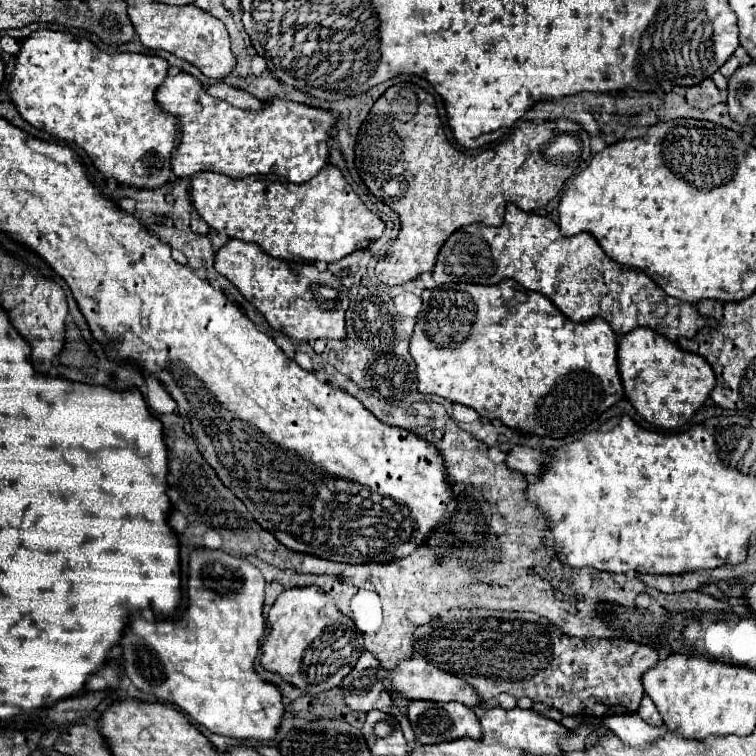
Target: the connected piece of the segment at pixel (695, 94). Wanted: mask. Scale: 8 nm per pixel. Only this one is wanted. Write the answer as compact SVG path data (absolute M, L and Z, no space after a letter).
M710 78L696 84L696 88L684 88L684 90L686 90L686 102L694 108L704 110L704 108L710 108L722 100L720 90L716 88L716 84Z

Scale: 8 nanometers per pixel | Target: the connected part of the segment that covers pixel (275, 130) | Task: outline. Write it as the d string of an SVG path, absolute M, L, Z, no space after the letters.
M186 72L168 76L156 92L156 102L180 118L182 140L174 152L172 170L178 178L212 170L230 178L278 174L290 182L306 182L328 164L328 140L338 118L324 108L274 96L260 112L240 110L208 96L202 84Z

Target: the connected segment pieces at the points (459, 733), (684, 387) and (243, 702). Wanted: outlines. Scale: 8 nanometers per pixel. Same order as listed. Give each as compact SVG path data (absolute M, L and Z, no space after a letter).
M414 700L408 704L408 720L414 726L420 744L482 738L482 726L478 716L460 702L436 704L430 700Z
M636 328L620 338L618 368L620 368L620 378L624 384L626 396L632 402L632 406L638 410L638 414L646 422L660 426L660 428L666 428L666 430L676 430L676 428L682 428L684 424L688 424L690 418L694 416L694 412L710 396L712 384L716 384L712 366L706 364L706 360L702 356L692 354L692 352L684 352L682 348L678 348L676 342L668 340L666 336L660 336L658 332L652 332L652 328Z
M196 550L190 556L188 576L188 610L182 618L162 618L156 622L144 620L140 614L130 616L130 626L120 642L124 654L126 676L136 688L154 696L160 702L174 704L190 714L198 724L214 734L228 736L240 742L268 744L278 734L284 718L282 692L276 684L266 682L254 670L260 642L268 628L262 614L264 576L250 562L236 558L224 550Z

